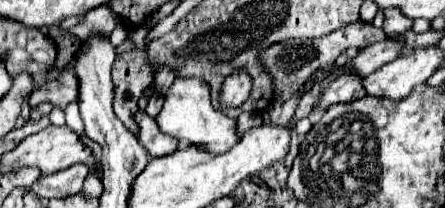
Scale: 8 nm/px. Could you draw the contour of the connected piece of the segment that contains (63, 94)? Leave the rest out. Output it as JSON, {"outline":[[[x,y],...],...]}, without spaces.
{"outline":[[[62,72],[60,78],[46,82],[38,92],[32,94],[30,98],[30,106],[36,106],[40,102],[52,102],[58,108],[66,108],[70,102],[78,100],[78,78],[74,72]]]}

